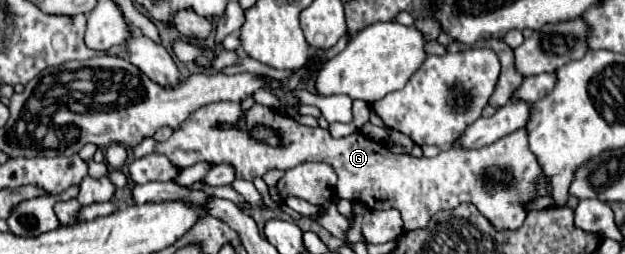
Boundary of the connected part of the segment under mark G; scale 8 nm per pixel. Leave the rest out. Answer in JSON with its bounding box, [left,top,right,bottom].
[133,103,545,231]

